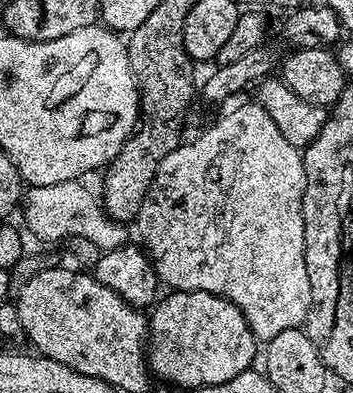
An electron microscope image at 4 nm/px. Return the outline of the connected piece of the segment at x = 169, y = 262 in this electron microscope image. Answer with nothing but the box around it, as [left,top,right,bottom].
[135,101,311,341]

